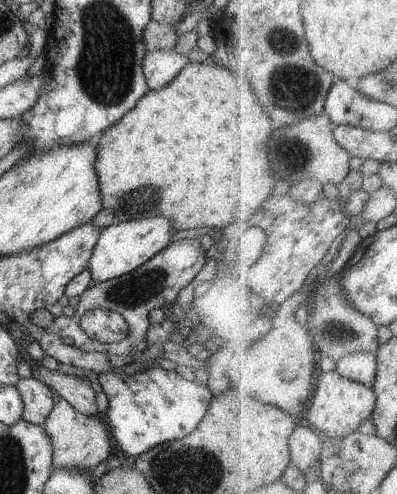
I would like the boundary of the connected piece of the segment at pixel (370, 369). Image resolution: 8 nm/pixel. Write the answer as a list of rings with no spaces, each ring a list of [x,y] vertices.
[[[372,352],[351,353],[338,363],[337,370],[348,379],[374,388],[378,377],[378,355]]]

